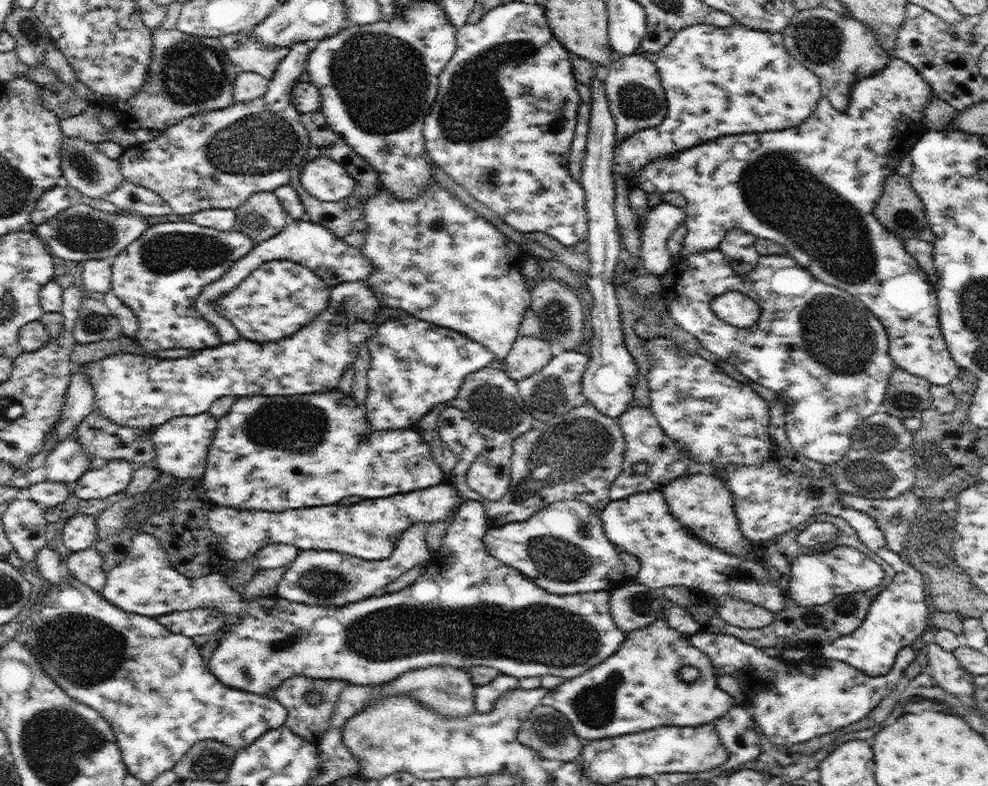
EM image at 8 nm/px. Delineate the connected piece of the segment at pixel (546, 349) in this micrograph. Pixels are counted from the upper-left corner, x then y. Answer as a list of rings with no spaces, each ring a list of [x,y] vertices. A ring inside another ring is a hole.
[[[519,337],[503,360],[505,372],[514,380],[524,380],[543,370],[555,352],[556,349],[546,339]]]

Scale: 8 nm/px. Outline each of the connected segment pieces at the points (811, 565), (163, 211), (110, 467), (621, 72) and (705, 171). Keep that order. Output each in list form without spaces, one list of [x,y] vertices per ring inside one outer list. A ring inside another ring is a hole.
[[[830,546],[828,552],[799,554],[790,565],[788,594],[800,606],[820,606],[838,595],[870,590],[884,579],[884,569],[867,554],[849,546]]]
[[[122,180],[110,194],[108,200],[123,212],[140,213],[147,216],[166,216],[172,207],[153,190],[138,186],[129,180]]]
[[[128,460],[105,461],[98,468],[84,471],[72,490],[82,500],[108,498],[125,490],[134,471],[133,463]]]
[[[634,53],[613,60],[607,70],[608,76],[603,81],[603,87],[615,120],[617,142],[626,140],[635,132],[656,127],[664,120],[668,113],[668,103],[655,62]]]
[[[890,55],[887,66],[884,67],[882,71],[875,72],[872,76],[860,79],[851,88],[850,104],[848,104],[848,108],[845,108],[844,112],[836,110],[836,108],[822,96],[817,107],[802,124],[798,125],[798,128],[788,128],[788,130],[780,130],[780,132],[764,131],[760,132],[760,134],[716,137],[714,140],[707,140],[706,143],[699,144],[698,146],[675,152],[675,155],[668,155],[663,159],[654,159],[652,163],[640,169],[635,182],[638,187],[645,190],[648,194],[654,193],[662,196],[665,192],[681,192],[687,200],[687,206],[684,208],[687,232],[684,238],[683,248],[676,254],[674,262],[682,260],[685,256],[687,258],[695,252],[718,250],[719,244],[724,240],[728,231],[733,228],[743,230],[757,238],[774,240],[774,242],[782,244],[782,246],[790,252],[790,256],[792,256],[802,268],[806,268],[807,272],[812,272],[817,279],[820,279],[820,282],[844,289],[854,297],[858,296],[858,298],[880,318],[880,322],[884,324],[884,329],[890,340],[889,356],[894,360],[897,367],[902,368],[905,372],[913,376],[924,377],[932,384],[949,385],[950,381],[958,376],[961,369],[954,359],[952,359],[951,352],[948,350],[946,342],[944,342],[944,336],[942,336],[942,332],[940,332],[936,286],[930,284],[927,274],[920,268],[919,264],[916,264],[917,260],[907,251],[905,240],[900,238],[896,233],[889,231],[888,228],[876,218],[874,210],[878,199],[882,196],[883,186],[888,176],[895,172],[895,168],[902,160],[902,157],[908,155],[911,148],[916,144],[916,141],[928,131],[928,128],[924,126],[923,116],[933,93],[932,87],[909,62]]]

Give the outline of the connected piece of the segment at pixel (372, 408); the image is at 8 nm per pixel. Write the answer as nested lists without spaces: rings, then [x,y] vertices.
[[[406,312],[394,318],[387,317],[381,323],[366,344],[371,354],[371,362],[367,372],[368,396],[364,403],[369,426],[376,432],[413,428],[427,412],[455,399],[467,375],[488,367],[495,360],[492,351],[464,337],[460,332],[419,320]]]

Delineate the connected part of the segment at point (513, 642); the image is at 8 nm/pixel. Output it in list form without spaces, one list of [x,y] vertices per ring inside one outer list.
[[[463,502],[453,511],[449,523],[440,548],[427,562],[424,575],[398,592],[375,594],[368,600],[340,608],[292,602],[277,594],[245,601],[243,594],[228,586],[217,571],[195,579],[176,572],[160,542],[148,534],[132,538],[128,554],[105,574],[100,594],[126,612],[153,619],[193,608],[215,608],[223,612],[223,628],[207,668],[230,688],[272,698],[276,689],[293,676],[308,678],[314,684],[320,680],[345,680],[353,685],[377,687],[413,668],[439,664],[456,668],[491,666],[500,674],[517,679],[546,674],[572,679],[610,658],[622,646],[625,632],[616,626],[611,615],[610,590],[557,595],[540,588],[540,583],[525,578],[515,568],[502,564],[484,546],[483,538],[490,525],[481,502]]]

